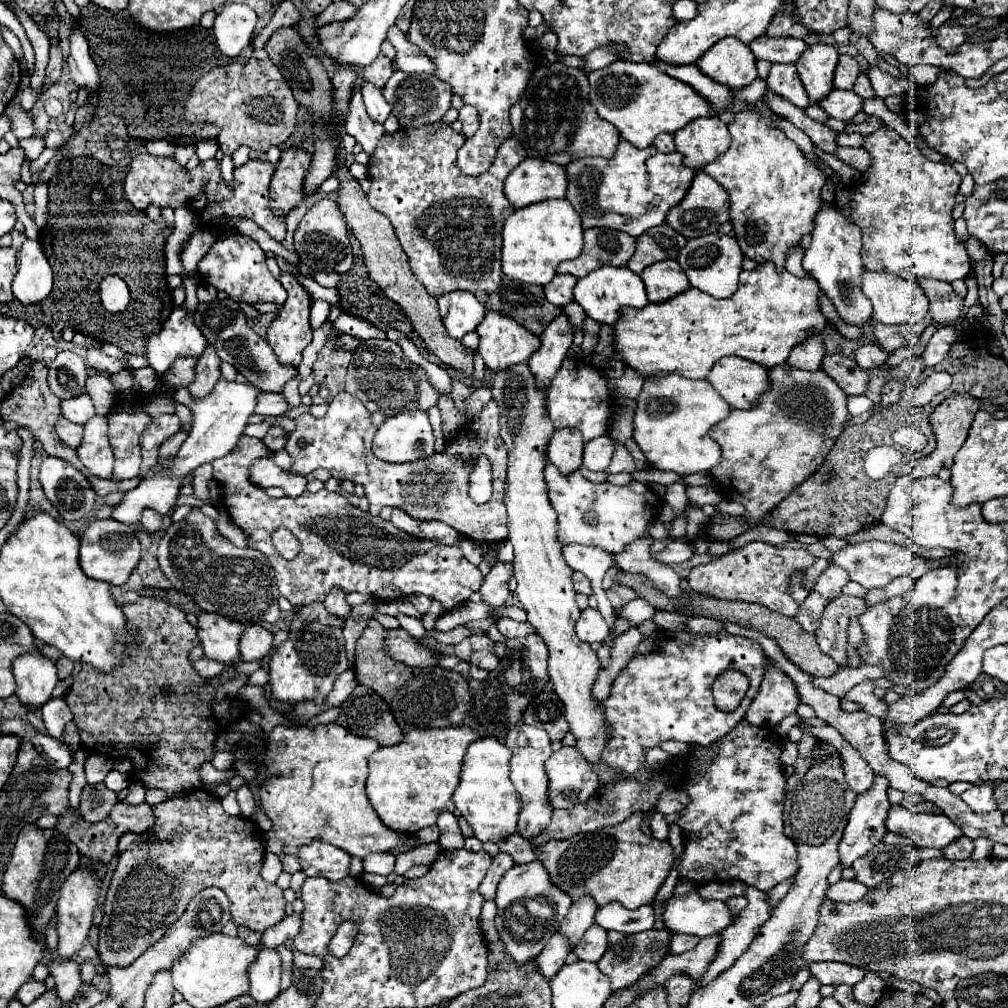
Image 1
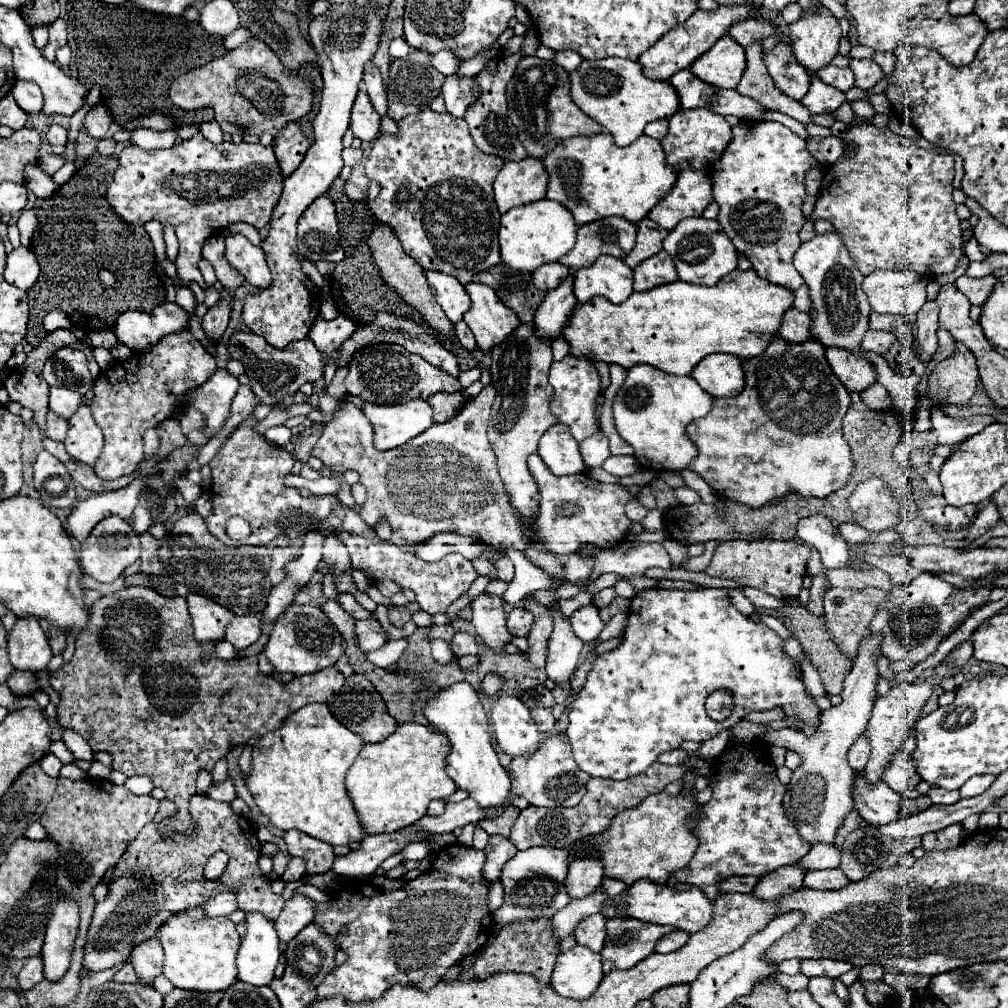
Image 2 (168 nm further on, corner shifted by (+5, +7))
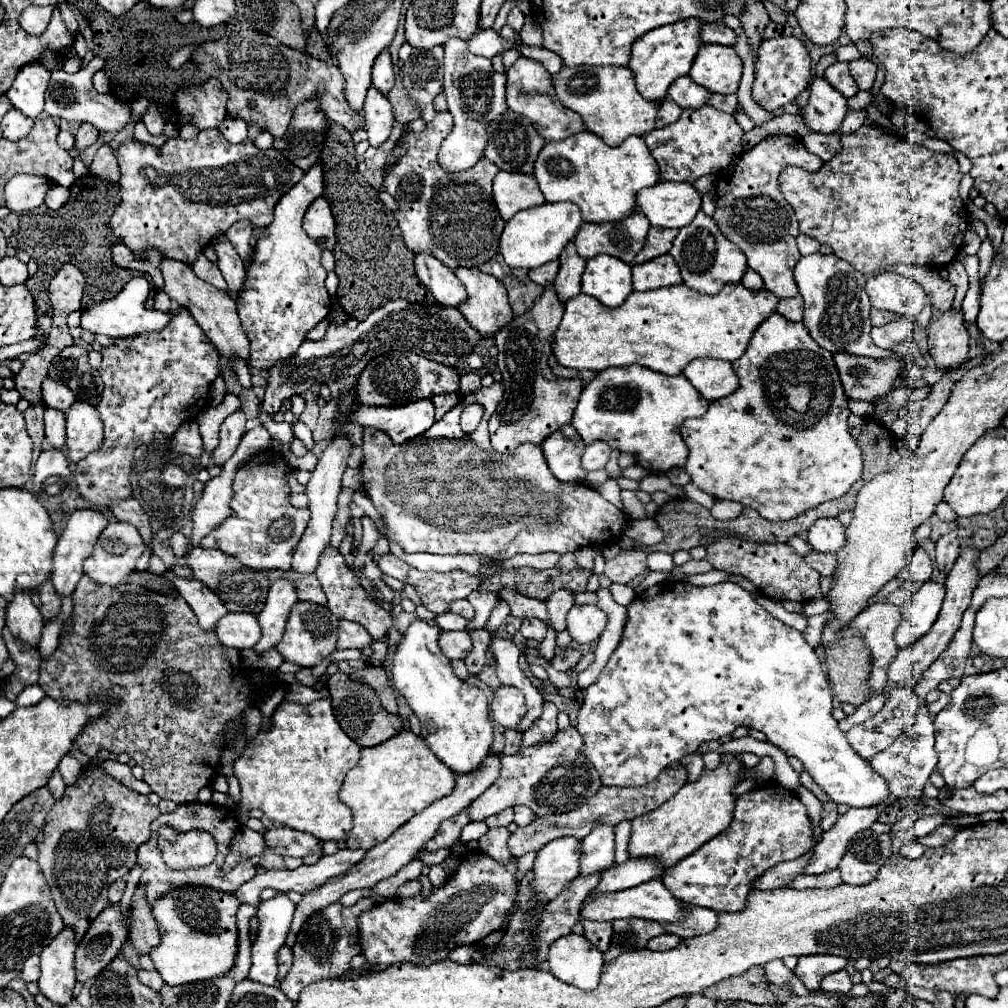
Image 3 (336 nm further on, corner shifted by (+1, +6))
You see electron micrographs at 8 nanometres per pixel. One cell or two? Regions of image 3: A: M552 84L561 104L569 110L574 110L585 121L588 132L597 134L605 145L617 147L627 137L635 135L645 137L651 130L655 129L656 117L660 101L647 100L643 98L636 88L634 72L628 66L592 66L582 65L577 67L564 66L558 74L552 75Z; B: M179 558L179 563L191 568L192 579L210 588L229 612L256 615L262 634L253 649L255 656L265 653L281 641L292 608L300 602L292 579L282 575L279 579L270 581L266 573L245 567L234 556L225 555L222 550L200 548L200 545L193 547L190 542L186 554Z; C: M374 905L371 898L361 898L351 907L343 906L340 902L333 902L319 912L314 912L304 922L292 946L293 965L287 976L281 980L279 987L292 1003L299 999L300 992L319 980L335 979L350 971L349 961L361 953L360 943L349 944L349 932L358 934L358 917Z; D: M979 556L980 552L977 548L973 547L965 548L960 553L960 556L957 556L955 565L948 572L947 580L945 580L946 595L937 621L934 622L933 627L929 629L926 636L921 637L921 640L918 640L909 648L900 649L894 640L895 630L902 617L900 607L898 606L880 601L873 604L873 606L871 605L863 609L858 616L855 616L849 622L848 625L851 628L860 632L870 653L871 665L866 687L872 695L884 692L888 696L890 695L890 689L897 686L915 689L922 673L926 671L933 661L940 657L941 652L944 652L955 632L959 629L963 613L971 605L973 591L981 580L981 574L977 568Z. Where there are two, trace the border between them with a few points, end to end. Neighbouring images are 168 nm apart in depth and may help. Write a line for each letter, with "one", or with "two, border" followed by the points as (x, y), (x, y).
A: one
B: two, border (272, 581), (266, 593), (264, 605), (256, 615)
C: one
D: two, border (900, 649), (888, 666), (884, 691)

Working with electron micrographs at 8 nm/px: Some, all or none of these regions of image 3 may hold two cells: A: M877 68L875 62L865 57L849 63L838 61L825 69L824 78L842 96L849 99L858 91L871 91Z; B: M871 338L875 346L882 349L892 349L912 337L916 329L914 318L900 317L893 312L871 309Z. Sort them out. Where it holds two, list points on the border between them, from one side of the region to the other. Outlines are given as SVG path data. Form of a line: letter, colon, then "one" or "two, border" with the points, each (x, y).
A: two, border (848, 63), (849, 73), (859, 90)
B: two, border (900, 317), (886, 323), (872, 327)

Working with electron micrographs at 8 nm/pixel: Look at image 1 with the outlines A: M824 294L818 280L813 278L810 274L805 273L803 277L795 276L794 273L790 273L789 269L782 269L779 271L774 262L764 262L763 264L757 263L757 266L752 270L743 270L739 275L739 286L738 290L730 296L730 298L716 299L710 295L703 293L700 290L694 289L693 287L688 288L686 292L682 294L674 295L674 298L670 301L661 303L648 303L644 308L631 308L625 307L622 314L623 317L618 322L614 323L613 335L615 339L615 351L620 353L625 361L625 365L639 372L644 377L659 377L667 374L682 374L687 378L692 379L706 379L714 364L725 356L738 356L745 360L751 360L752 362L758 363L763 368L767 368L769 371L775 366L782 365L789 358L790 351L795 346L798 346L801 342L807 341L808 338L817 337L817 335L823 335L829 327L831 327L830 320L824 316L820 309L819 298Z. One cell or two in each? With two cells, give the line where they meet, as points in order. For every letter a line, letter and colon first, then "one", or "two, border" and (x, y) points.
A: one

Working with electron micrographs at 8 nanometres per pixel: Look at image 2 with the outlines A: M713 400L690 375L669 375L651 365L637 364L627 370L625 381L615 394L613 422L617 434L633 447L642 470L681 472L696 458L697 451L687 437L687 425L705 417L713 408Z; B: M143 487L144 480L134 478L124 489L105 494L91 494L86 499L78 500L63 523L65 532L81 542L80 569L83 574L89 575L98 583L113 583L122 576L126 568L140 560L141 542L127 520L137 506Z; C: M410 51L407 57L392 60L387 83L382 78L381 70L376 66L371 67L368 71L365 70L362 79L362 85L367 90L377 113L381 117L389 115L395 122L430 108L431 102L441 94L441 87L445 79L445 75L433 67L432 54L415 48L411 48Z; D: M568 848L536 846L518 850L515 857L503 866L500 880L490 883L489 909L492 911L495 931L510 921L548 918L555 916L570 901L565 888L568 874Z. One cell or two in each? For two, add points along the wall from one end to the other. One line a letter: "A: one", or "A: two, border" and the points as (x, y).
A: one
B: two, border (126, 520), (118, 515), (103, 518), (82, 542)
C: two, border (386, 83), (385, 94), (388, 114)
D: two, border (500, 880), (504, 890), (503, 902), (500, 907), (492, 912)

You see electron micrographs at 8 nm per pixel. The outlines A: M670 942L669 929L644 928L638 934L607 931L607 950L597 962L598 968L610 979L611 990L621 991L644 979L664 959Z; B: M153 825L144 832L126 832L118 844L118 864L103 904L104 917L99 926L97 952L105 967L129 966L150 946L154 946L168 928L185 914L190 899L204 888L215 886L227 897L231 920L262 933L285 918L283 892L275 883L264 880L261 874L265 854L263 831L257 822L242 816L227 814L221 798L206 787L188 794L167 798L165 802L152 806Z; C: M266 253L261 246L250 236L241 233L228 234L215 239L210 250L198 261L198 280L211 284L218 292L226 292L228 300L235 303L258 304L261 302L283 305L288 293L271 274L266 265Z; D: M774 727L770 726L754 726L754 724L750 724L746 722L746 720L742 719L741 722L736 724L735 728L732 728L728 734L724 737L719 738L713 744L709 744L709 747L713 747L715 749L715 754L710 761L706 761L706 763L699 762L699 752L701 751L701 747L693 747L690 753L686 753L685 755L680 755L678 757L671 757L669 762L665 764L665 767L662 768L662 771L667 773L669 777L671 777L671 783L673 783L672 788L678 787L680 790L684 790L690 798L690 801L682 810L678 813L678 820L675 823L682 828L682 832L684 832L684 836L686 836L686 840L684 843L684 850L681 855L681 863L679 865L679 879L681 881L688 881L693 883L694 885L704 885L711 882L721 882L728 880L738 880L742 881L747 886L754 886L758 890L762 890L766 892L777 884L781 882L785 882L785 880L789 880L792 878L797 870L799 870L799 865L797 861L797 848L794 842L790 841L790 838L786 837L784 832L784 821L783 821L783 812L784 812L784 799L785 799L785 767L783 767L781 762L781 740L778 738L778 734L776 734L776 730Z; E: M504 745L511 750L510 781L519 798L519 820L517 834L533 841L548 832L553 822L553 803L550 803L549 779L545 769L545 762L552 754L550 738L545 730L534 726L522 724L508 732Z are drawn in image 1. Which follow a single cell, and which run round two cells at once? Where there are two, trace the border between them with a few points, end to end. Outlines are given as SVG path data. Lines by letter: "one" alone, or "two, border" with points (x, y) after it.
A: one
B: one
C: one
D: one
E: one

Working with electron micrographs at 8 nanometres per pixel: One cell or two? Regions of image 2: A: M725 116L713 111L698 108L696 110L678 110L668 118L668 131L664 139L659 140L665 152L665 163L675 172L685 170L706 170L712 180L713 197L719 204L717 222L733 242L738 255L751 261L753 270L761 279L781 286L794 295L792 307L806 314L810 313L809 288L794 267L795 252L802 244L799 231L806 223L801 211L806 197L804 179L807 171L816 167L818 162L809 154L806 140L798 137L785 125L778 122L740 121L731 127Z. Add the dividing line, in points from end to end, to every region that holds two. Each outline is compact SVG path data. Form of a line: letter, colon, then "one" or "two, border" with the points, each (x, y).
A: two, border (732, 127), (731, 137), (727, 146), (720, 157), (706, 170)

